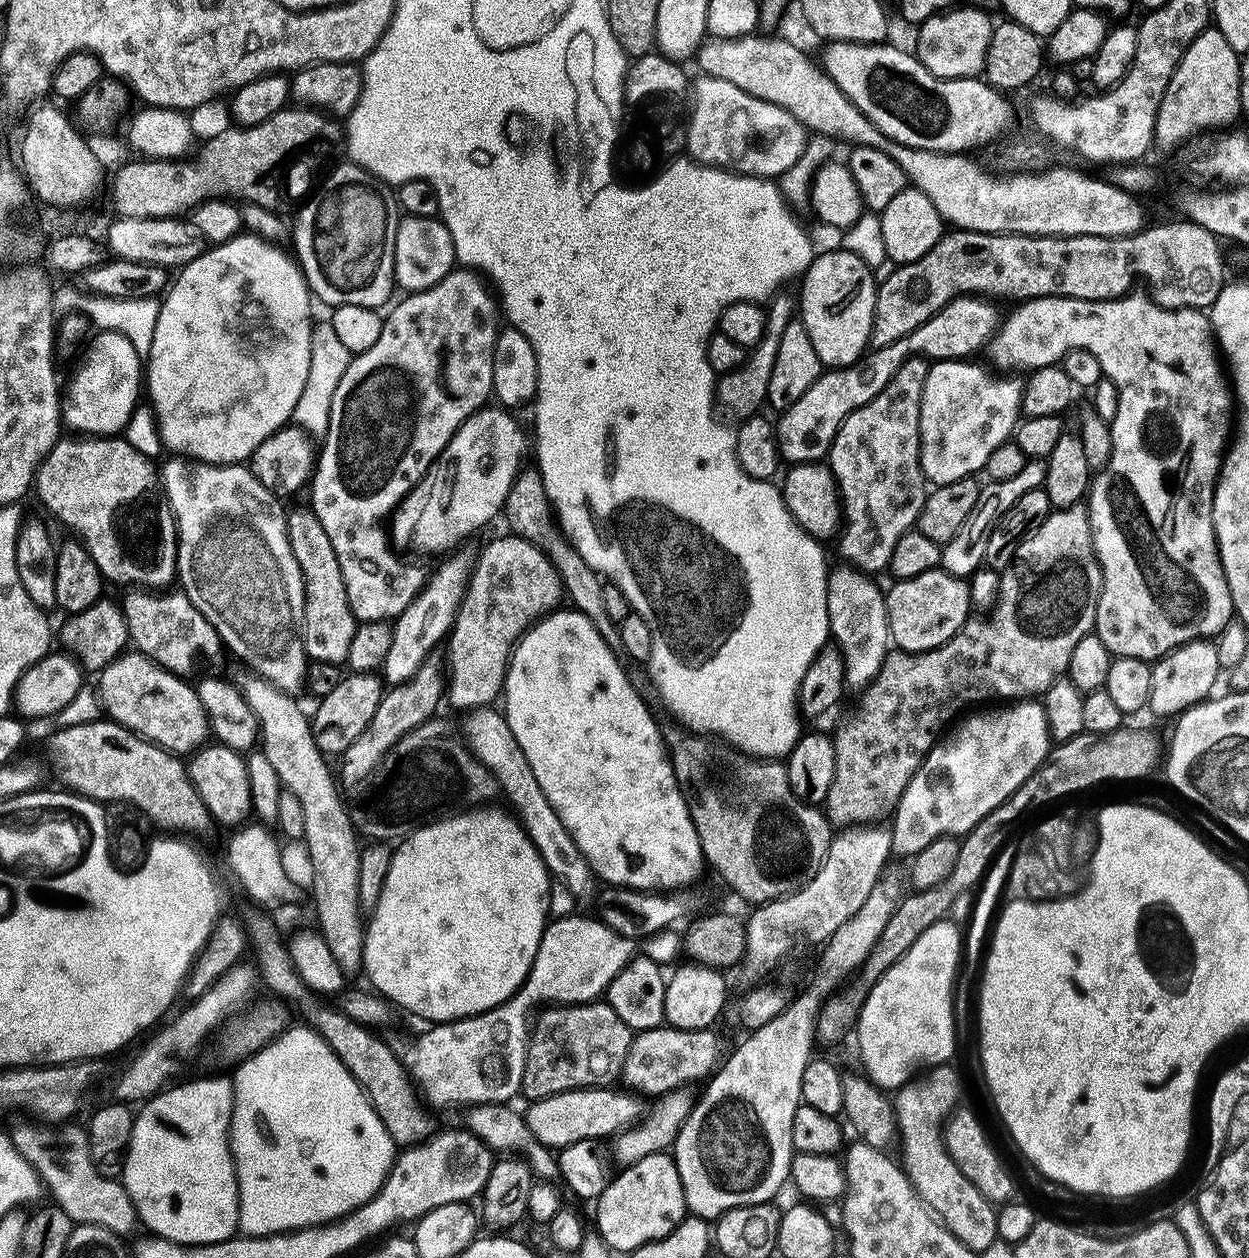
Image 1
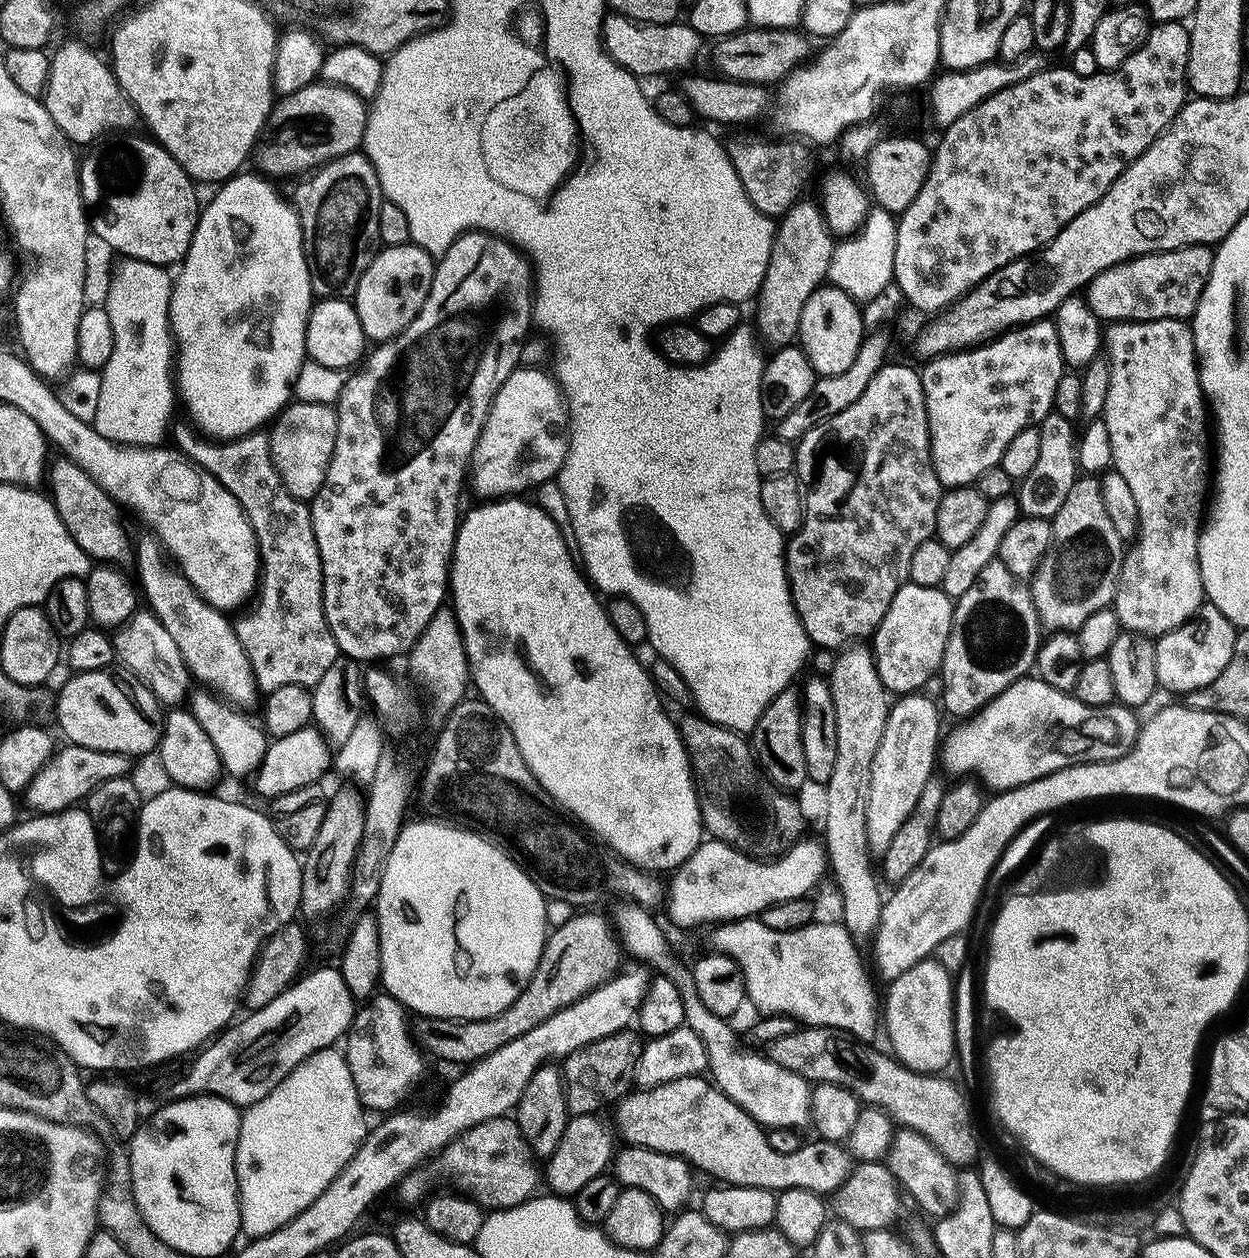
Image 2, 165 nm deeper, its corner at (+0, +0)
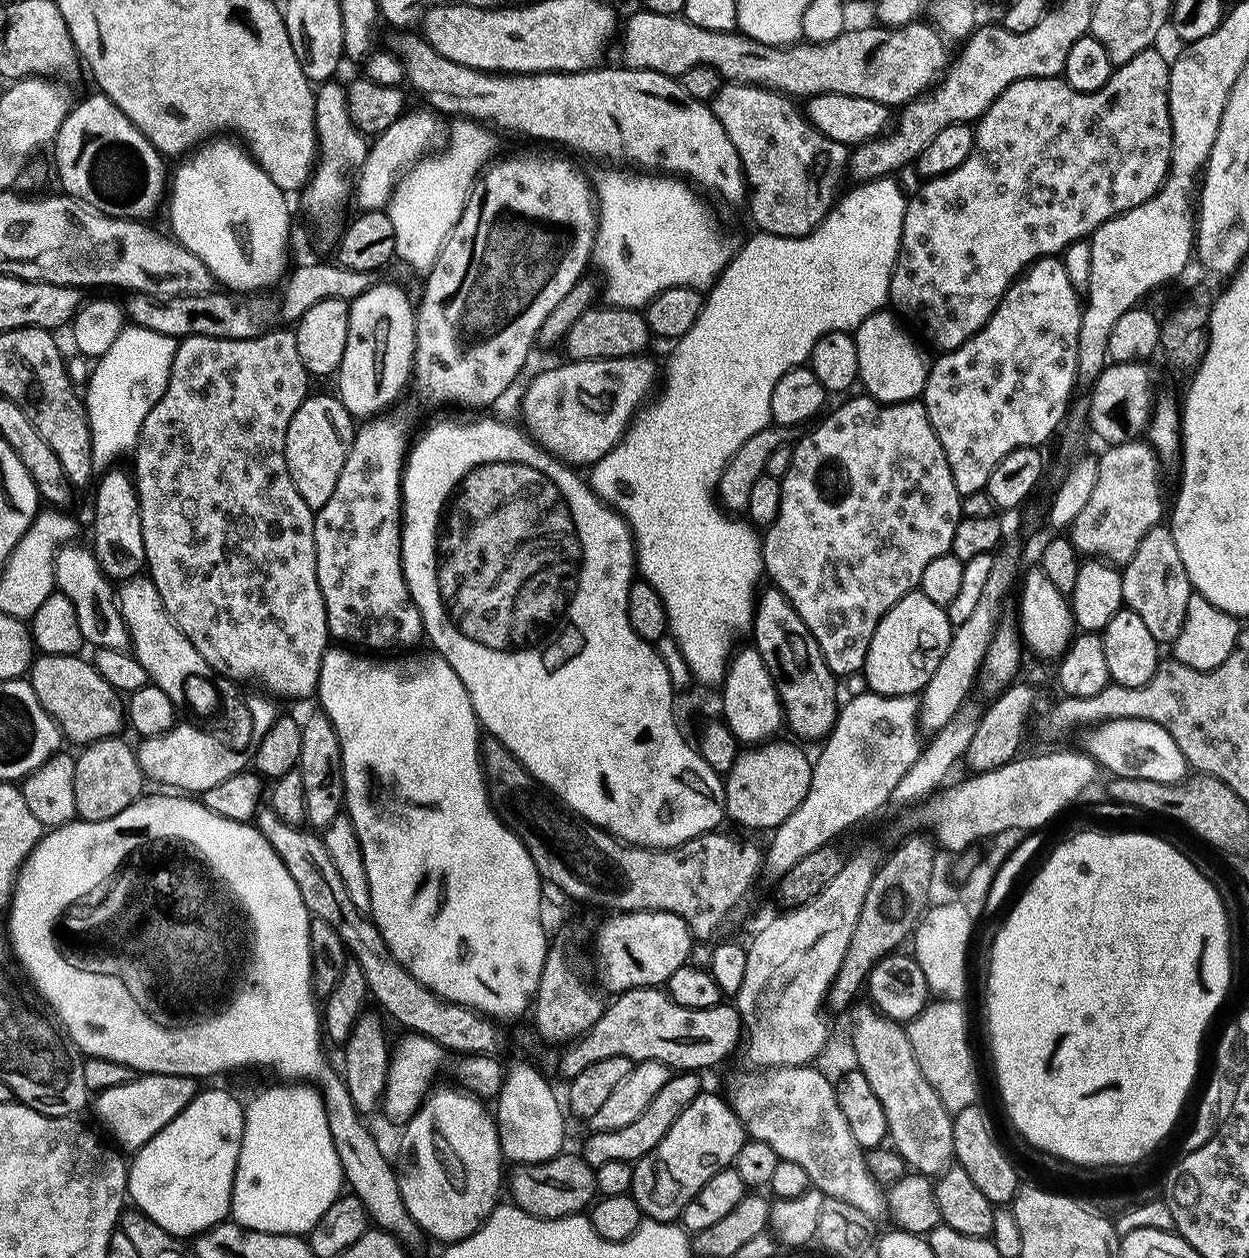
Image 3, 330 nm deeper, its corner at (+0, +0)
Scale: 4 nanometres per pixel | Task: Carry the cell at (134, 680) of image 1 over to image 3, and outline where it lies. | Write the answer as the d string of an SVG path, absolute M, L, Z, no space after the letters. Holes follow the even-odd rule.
M37 655L32 661L30 683L34 694L38 694L38 702L56 720L57 726L69 741L81 746L89 746L112 737L119 737L126 728L126 704L121 693L112 691L110 682L98 674L95 663L84 661L80 656L46 656Z

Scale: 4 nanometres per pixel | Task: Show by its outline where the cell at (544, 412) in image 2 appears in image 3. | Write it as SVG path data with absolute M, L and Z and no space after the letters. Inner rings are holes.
M645 354L628 360L564 362L561 368L552 368L549 372L542 373L524 392L523 427L541 448L545 448L551 456L557 456L563 464L577 470L597 464L620 445L642 405L653 395L652 386L655 382L657 385L658 376L656 380L656 364L650 357L651 355Z

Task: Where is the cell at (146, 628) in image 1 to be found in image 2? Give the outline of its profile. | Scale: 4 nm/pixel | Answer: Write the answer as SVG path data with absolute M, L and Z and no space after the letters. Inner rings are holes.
M60 458L52 468L50 468L48 474L49 485L52 484L52 492L50 491L50 496L59 512L59 516L63 520L63 524L71 532L71 536L78 546L82 546L82 550L86 550L86 554L91 556L93 561L99 562L104 566L124 566L122 564L126 563L129 559L130 561L134 556L134 544L131 540L128 541L128 528L124 525L124 520L120 517L122 513L122 508L120 504L112 500L111 497L103 491L91 477L83 472L75 463L67 458Z

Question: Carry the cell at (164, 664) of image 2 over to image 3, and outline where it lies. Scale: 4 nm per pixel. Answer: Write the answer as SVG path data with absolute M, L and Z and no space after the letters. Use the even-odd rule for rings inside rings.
M73 542L60 549L60 553L56 556L56 578L55 587L66 598L70 598L70 602L74 602L74 610L78 614L78 626L84 635L85 641L89 645L93 644L93 649L99 650L118 650L119 652L127 652L130 648L128 638L128 627L120 613L117 593L114 591L113 585L110 583L109 577L105 576L100 569L100 563L96 560L96 553L91 547L79 548L79 543Z

